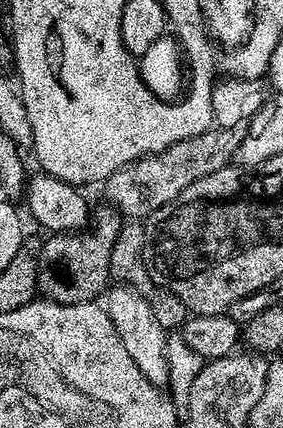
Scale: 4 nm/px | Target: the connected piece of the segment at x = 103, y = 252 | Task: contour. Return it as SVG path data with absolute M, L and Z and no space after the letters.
M109 204L95 209L90 234L82 232L54 232L46 243L38 246L38 294L47 302L80 304L93 302L107 289L111 281L110 261L112 244L123 224L123 217Z

